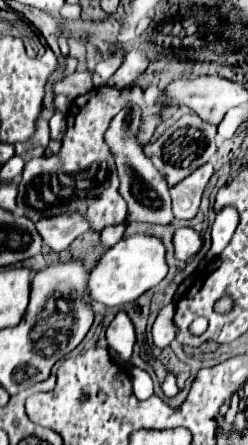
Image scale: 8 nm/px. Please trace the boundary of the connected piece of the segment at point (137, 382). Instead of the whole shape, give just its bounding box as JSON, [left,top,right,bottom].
[130,367,154,401]

